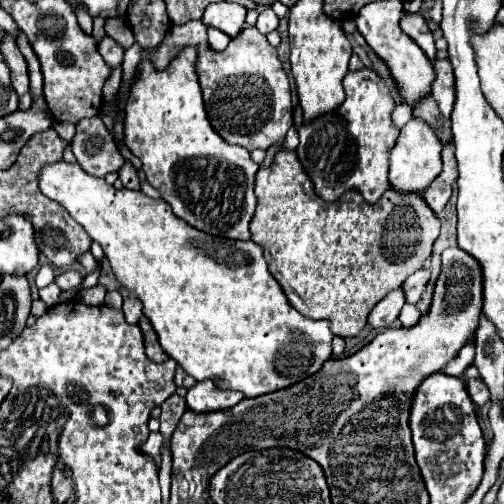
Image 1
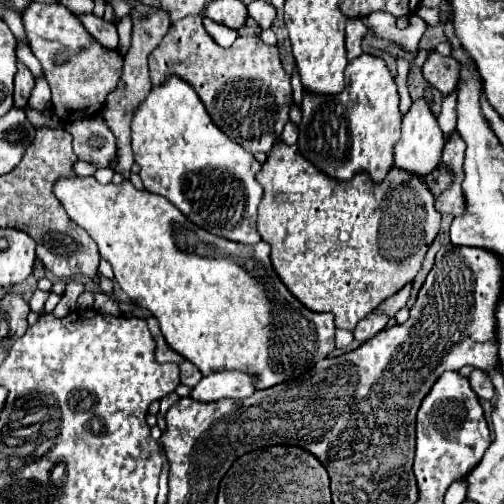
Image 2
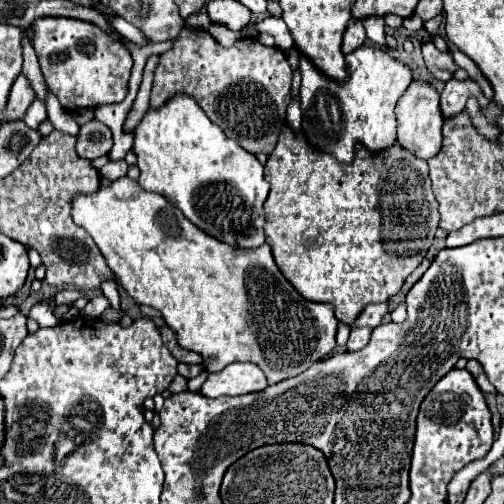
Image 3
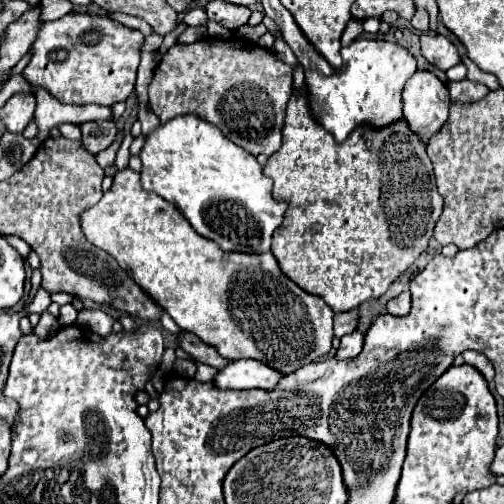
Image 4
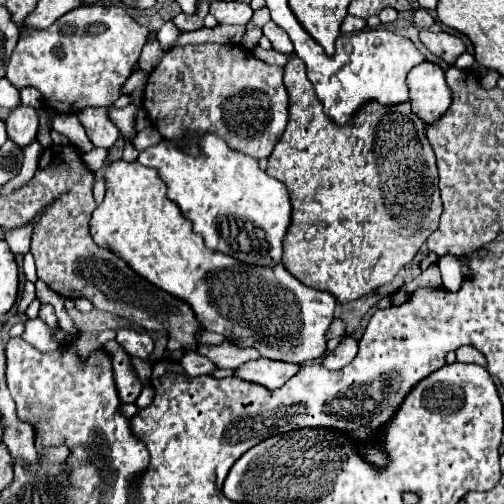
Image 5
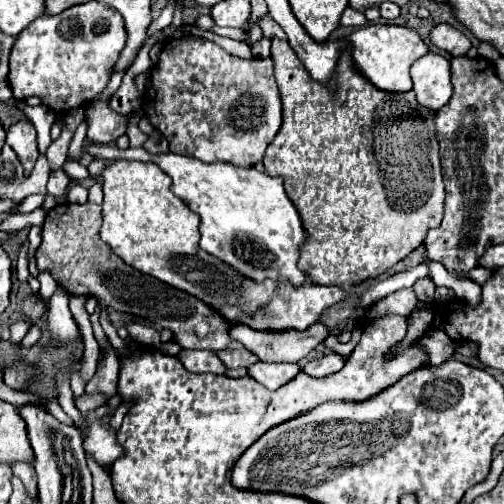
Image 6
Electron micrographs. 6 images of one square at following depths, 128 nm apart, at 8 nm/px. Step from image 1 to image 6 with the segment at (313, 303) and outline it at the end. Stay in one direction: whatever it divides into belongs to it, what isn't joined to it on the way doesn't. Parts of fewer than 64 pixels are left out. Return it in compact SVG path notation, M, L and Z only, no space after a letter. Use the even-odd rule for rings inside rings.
M272 38L272 60L274 60L274 76L278 82L278 90L282 96L282 114L284 114L284 122L282 128L278 130L276 138L272 140L272 144L266 148L266 156L264 156L264 166L266 166L266 174L268 176L280 176L284 180L284 190L288 194L288 198L294 202L294 206L298 208L300 216L302 216L302 224L308 230L308 244L304 246L304 252L300 254L300 268L304 272L308 272L310 280L314 284L322 284L322 286L340 286L344 290L348 290L352 284L364 282L368 278L376 278L380 274L384 274L388 268L392 268L396 262L404 260L414 248L418 248L424 242L424 236L430 228L436 228L442 220L442 210L444 210L444 182L442 182L442 168L440 168L440 142L436 138L436 124L434 124L434 112L418 106L414 90L408 92L384 92L374 88L372 82L368 82L368 78L364 80L364 76L356 70L352 56L348 52L348 46L340 52L340 60L336 66L336 74L334 78L330 78L330 82L318 82L314 80L308 70L304 68L304 64L300 64L298 56L292 52L290 44L286 40L278 40ZM410 176L416 178L416 184L410 188L406 180L410 180Z

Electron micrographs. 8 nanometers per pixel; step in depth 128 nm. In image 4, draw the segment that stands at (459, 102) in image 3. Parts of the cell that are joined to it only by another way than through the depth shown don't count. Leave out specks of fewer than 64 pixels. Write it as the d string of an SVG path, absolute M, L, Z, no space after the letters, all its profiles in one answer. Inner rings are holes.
M472 80L450 82L448 90L450 90L450 96L454 102L476 102L476 100L482 100L490 92L488 86L476 84Z

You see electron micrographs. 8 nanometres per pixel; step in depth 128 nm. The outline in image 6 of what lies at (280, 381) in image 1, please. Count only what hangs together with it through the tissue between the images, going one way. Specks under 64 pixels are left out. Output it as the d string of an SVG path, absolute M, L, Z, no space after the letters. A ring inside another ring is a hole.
M116 160L112 166L106 166L102 216L104 222L100 238L120 258L124 258L126 264L204 300L210 308L216 308L216 312L224 312L224 316L228 316L234 324L244 322L256 330L304 330L318 322L324 308L350 296L348 290L338 286L316 286L310 282L300 288L288 288L288 284L276 284L272 280L256 284L224 266L224 262L214 256L200 258L200 216L188 210L186 204L172 194L170 176L154 162Z

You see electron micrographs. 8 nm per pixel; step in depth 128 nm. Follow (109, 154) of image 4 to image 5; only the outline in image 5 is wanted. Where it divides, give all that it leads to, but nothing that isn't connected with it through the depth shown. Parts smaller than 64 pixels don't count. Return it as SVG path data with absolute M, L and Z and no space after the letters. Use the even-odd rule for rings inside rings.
M94 148L92 152L82 154L82 160L84 160L84 164L88 164L88 168L92 168L92 172L98 172L104 166L106 156L108 156L108 152L104 148Z

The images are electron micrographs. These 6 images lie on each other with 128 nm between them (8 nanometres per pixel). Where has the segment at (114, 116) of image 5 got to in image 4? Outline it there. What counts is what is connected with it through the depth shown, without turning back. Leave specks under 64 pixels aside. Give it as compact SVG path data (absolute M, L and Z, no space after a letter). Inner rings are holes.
M34 88L34 96L36 96L36 124L38 124L38 142L42 144L46 138L50 138L50 130L64 124L64 122L72 122L72 124L84 124L90 120L114 120L112 116L112 108L102 108L102 106L68 106L58 102L54 96L50 96L48 92Z

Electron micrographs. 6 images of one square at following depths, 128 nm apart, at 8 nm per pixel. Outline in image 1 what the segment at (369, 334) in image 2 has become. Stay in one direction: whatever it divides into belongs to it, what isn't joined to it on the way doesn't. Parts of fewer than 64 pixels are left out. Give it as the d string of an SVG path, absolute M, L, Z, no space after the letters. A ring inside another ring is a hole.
M402 288L392 290L384 300L380 300L380 302L376 304L374 310L370 312L370 316L368 316L368 326L374 328L374 330L382 330L382 328L390 326L390 324L398 318L398 314L400 314L404 302L406 302L406 300L404 300L404 294L402 294Z

